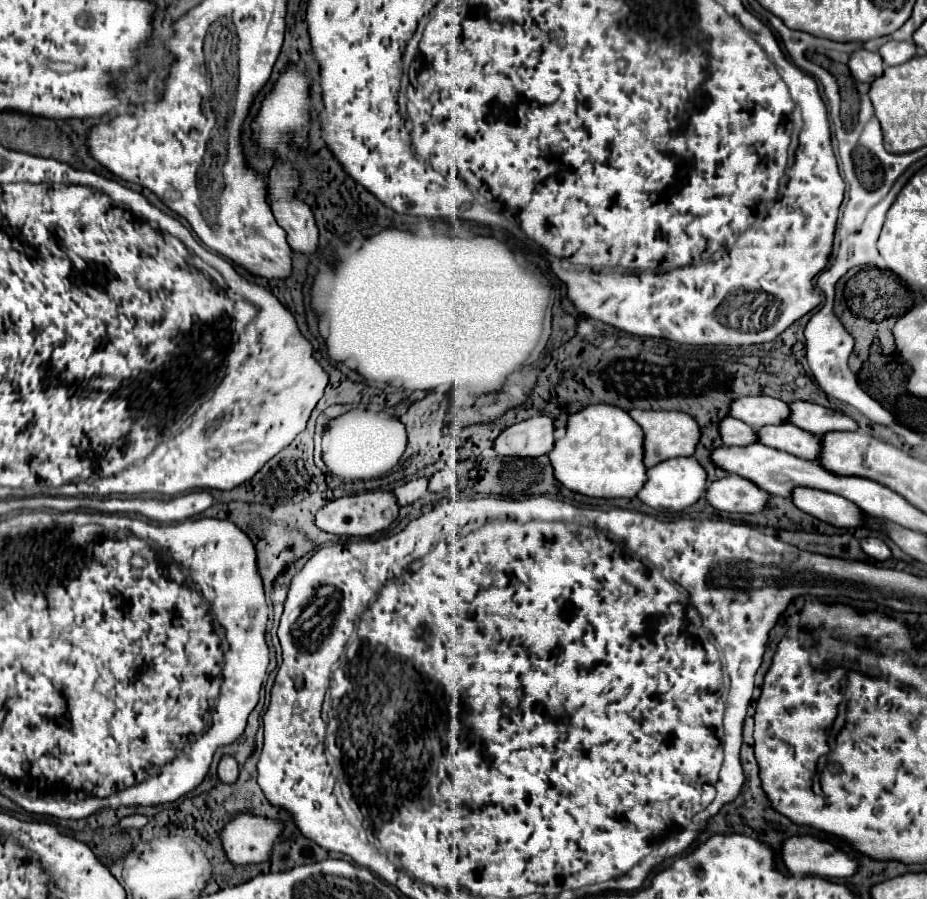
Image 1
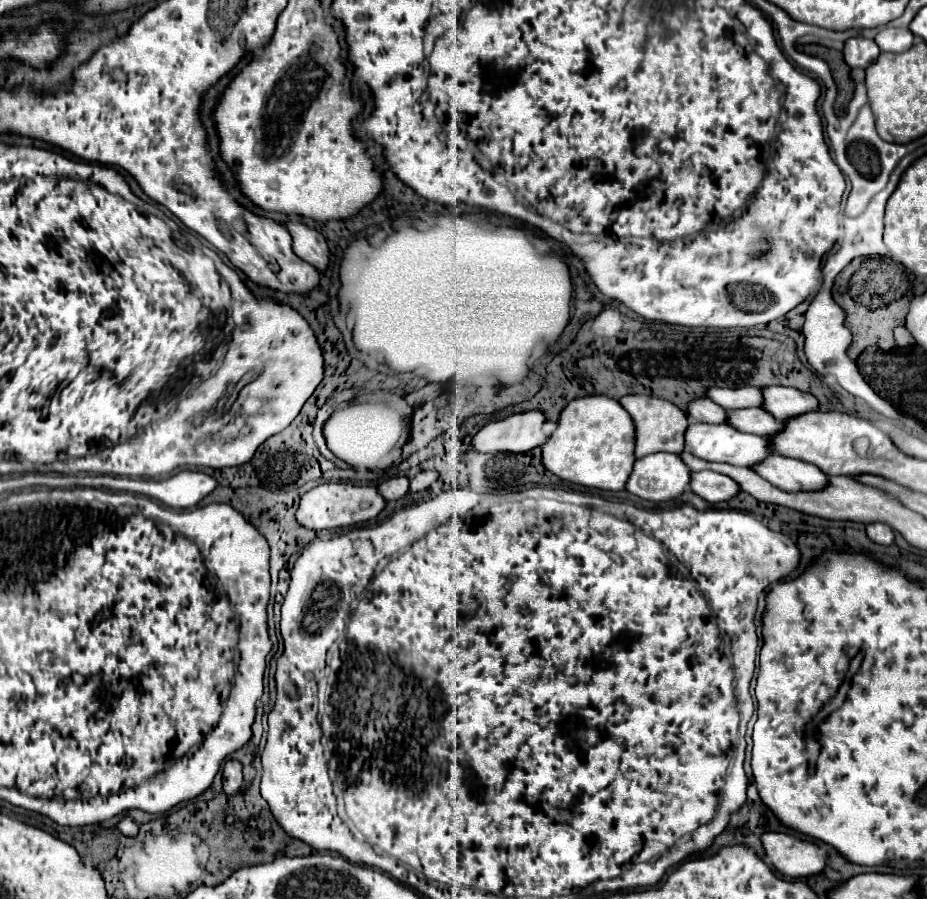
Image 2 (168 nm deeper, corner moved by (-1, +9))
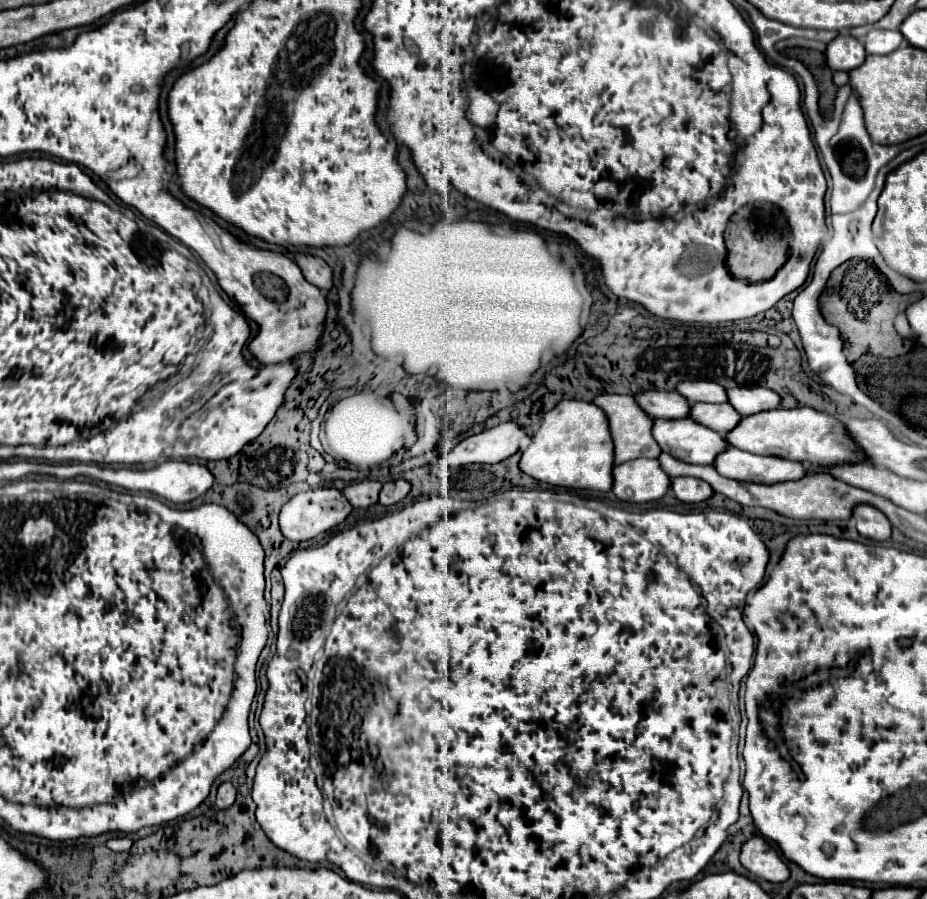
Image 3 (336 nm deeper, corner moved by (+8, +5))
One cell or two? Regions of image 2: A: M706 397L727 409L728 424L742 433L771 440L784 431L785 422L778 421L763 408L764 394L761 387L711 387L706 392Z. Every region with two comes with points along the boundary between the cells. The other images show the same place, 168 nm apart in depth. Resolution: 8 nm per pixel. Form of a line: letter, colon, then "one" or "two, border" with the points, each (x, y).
A: two, border (762, 408), (746, 407), (727, 410)

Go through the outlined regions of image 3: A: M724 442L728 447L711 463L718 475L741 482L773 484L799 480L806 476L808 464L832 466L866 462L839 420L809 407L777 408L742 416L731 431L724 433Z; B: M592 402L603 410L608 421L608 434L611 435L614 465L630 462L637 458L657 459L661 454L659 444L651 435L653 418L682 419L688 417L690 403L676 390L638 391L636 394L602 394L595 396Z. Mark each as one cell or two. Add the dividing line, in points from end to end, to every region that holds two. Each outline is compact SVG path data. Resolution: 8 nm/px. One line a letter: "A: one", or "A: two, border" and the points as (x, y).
A: two, border (728, 446), (735, 446), (755, 454), (773, 455), (795, 460), (805, 466)
B: two, border (633, 395), (636, 404), (652, 418)

